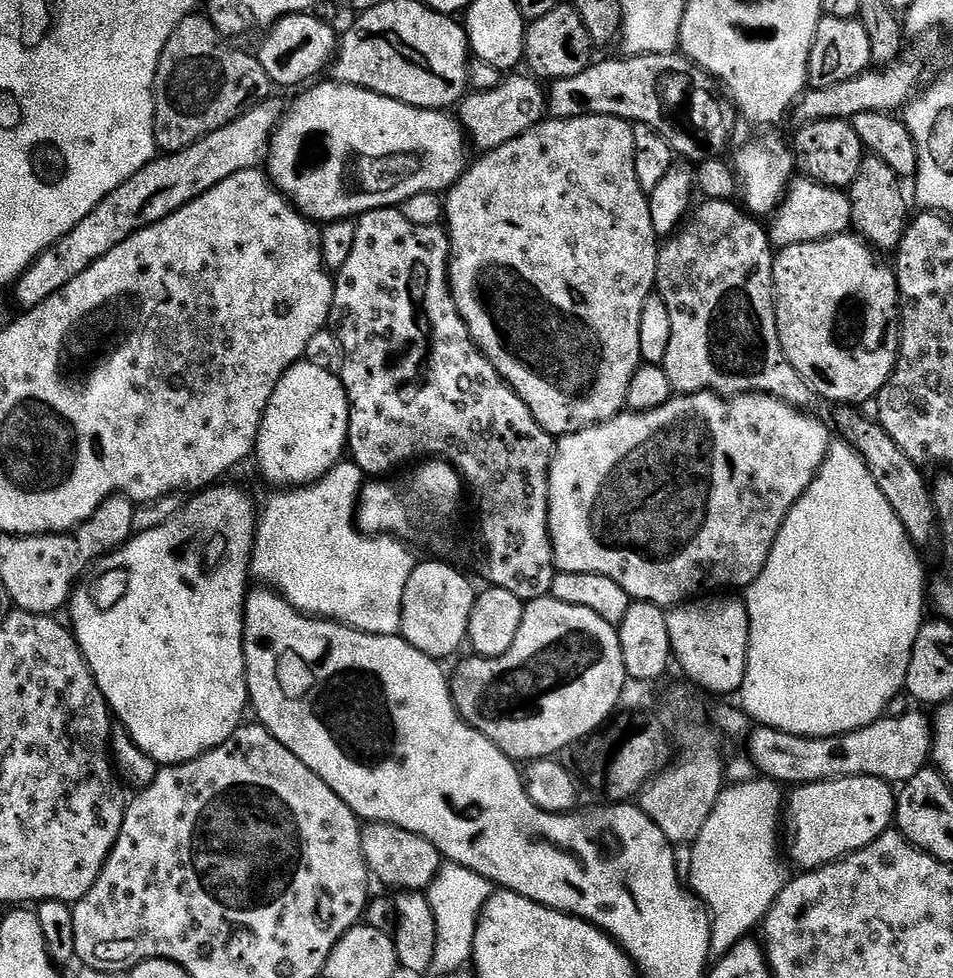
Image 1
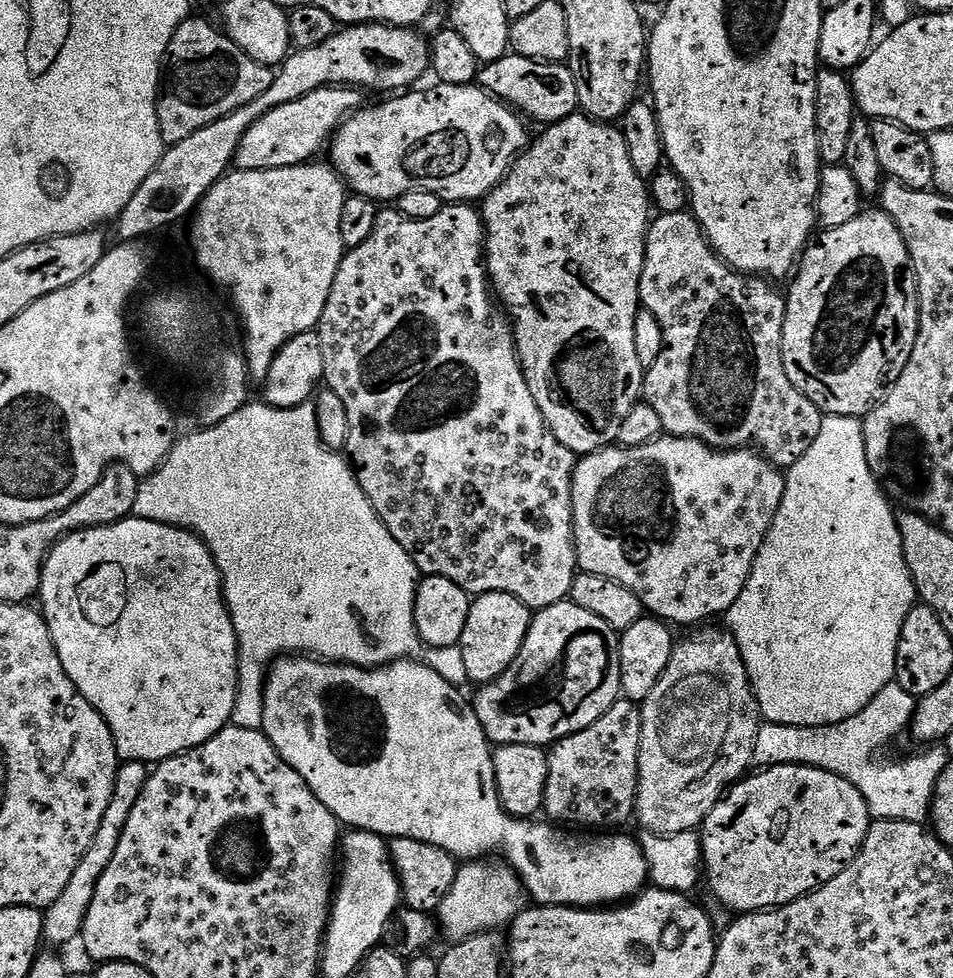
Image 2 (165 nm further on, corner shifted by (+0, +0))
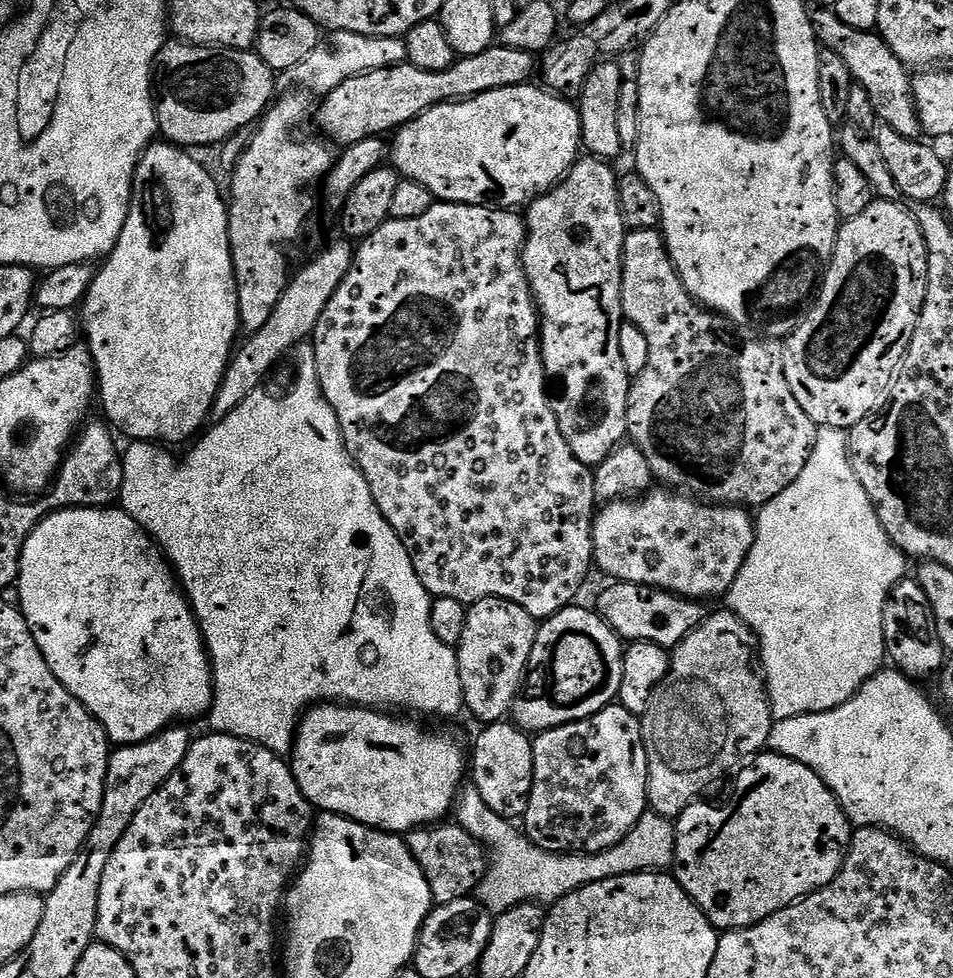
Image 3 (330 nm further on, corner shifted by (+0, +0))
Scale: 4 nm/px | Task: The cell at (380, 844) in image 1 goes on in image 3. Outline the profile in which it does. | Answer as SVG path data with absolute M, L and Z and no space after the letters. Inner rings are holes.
M440 822L435 826L414 828L407 833L406 839L408 849L418 862L436 904L449 904L471 897L488 870L484 845L479 844L468 831L455 822Z

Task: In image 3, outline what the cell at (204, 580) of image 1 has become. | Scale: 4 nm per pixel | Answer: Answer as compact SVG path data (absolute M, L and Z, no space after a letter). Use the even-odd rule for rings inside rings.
M121 507L64 508L46 517L30 534L22 550L19 588L20 613L26 618L34 634L34 642L38 642L38 650L42 650L50 670L54 670L54 678L58 678L58 682L62 682L62 686L66 686L66 690L70 690L70 694L74 694L74 698L78 698L78 702L86 706L88 713L104 727L113 745L141 744L177 722L188 722L184 720L192 720L195 716L207 717L212 709L212 662L208 659L208 647L204 645L200 623L196 620L188 597L178 587L177 574L160 545Z

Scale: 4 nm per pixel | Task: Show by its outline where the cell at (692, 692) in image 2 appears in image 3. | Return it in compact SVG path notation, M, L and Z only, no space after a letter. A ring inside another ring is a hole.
M731 610L723 611L716 612L713 616L712 613L707 615L703 623L698 625L677 648L671 649L666 678L656 688L656 692L652 695L652 700L648 703L648 708L642 717L646 758L648 759L648 802L651 811L669 818L681 816L690 805L697 803L703 797L700 795L715 780L722 779L727 772L733 771L732 773L735 773L741 765L761 755L768 748L768 739L774 721L772 719L772 707L768 701L768 685L764 682L764 669L758 655L758 641L755 634L752 633L752 628L746 626L746 622L739 620Z

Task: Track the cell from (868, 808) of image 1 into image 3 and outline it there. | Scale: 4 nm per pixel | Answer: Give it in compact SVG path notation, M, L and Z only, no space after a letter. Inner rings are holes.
M768 750L745 763L736 778L736 797L725 808L711 808L705 802L697 802L674 820L674 875L682 890L688 892L688 897L707 914L717 930L752 928L797 900L826 887L840 873L848 857L854 831L836 795L814 770L810 770L810 766L802 766L802 762L794 762Z

